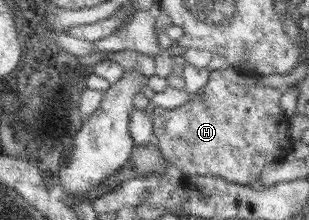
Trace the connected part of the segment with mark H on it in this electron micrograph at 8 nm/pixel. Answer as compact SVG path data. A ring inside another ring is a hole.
M233 68L219 69L210 73L208 86L202 88L198 93L204 94L204 99L190 100L187 104L180 106L179 108L169 110L163 107L155 107L153 109L152 121L154 122L154 131L156 141L162 150L163 156L173 165L176 166L184 175L192 177L193 175L199 176L211 176L215 178L221 178L227 182L233 184L239 184L243 186L254 187L257 183L259 173L266 164L273 164L276 161L281 161L283 158L289 157L292 154L293 140L289 136L288 118L284 112L279 110L278 104L280 96L282 95L281 88L272 88L264 86L260 83L260 78L253 78L253 76L247 76L247 73L238 73Z

